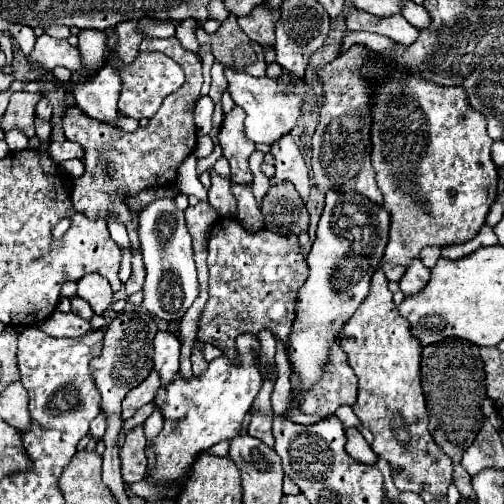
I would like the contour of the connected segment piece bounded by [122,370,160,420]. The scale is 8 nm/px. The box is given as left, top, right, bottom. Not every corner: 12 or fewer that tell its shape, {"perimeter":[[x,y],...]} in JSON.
{"perimeter":[[152,370],[140,386],[132,388],[122,402],[122,420],[136,408],[152,402],[160,384]]}

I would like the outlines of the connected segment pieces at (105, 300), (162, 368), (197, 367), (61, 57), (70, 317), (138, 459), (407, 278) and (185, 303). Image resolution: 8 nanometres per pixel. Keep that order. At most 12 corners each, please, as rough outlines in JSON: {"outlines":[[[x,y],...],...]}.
{"outlines":[[[98,274],[78,280],[78,296],[102,314],[112,304],[110,282]],[[172,332],[154,338],[154,368],[162,384],[178,372],[180,340]],[[202,342],[192,348],[192,372],[200,374],[208,368],[202,356]],[[48,34],[36,40],[30,58],[48,68],[78,72],[82,54],[68,40]],[[54,312],[42,326],[50,336],[84,336],[90,322]],[[144,426],[130,430],[120,448],[122,480],[146,476]],[[412,260],[400,280],[400,290],[410,296],[430,280],[430,270]],[[172,198],[138,218],[142,306],[178,322],[200,294],[192,238]]]}

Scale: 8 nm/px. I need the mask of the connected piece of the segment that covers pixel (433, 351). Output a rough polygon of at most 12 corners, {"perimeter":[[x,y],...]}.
{"perimeter":[[461,338],[424,346],[422,392],[430,434],[462,468],[486,416],[480,348]]}

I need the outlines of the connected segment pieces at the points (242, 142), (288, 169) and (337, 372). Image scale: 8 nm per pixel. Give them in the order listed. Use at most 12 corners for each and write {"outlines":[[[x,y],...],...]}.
{"outlines":[[[242,108],[224,116],[218,140],[230,162],[230,182],[252,186]],[[292,140],[272,144],[276,176],[270,186],[290,180],[302,200],[310,196],[308,166]],[[336,336],[324,374],[302,398],[304,412],[352,406],[356,374]]]}

